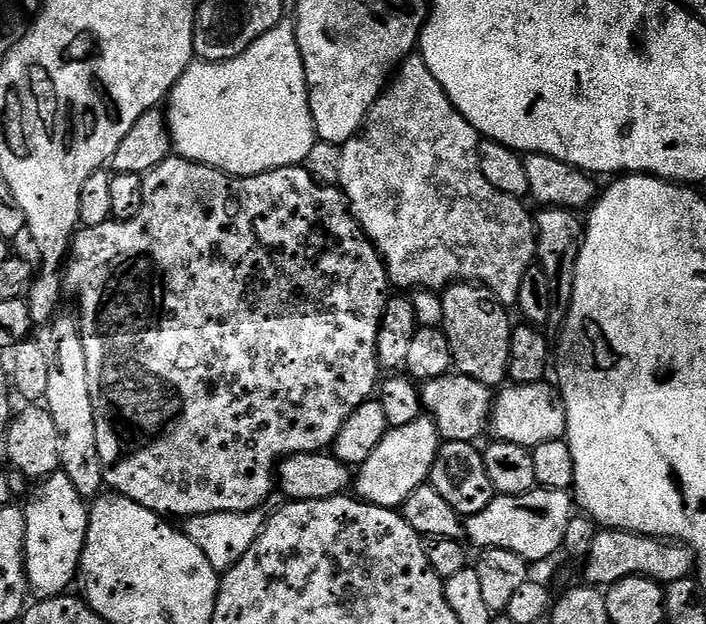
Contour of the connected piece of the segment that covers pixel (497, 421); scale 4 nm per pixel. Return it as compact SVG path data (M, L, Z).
M509 383L501 387L492 402L491 435L502 442L514 442L514 446L531 449L542 446L542 442L565 439L568 434L568 419L564 399L559 387L555 383L548 383Z

